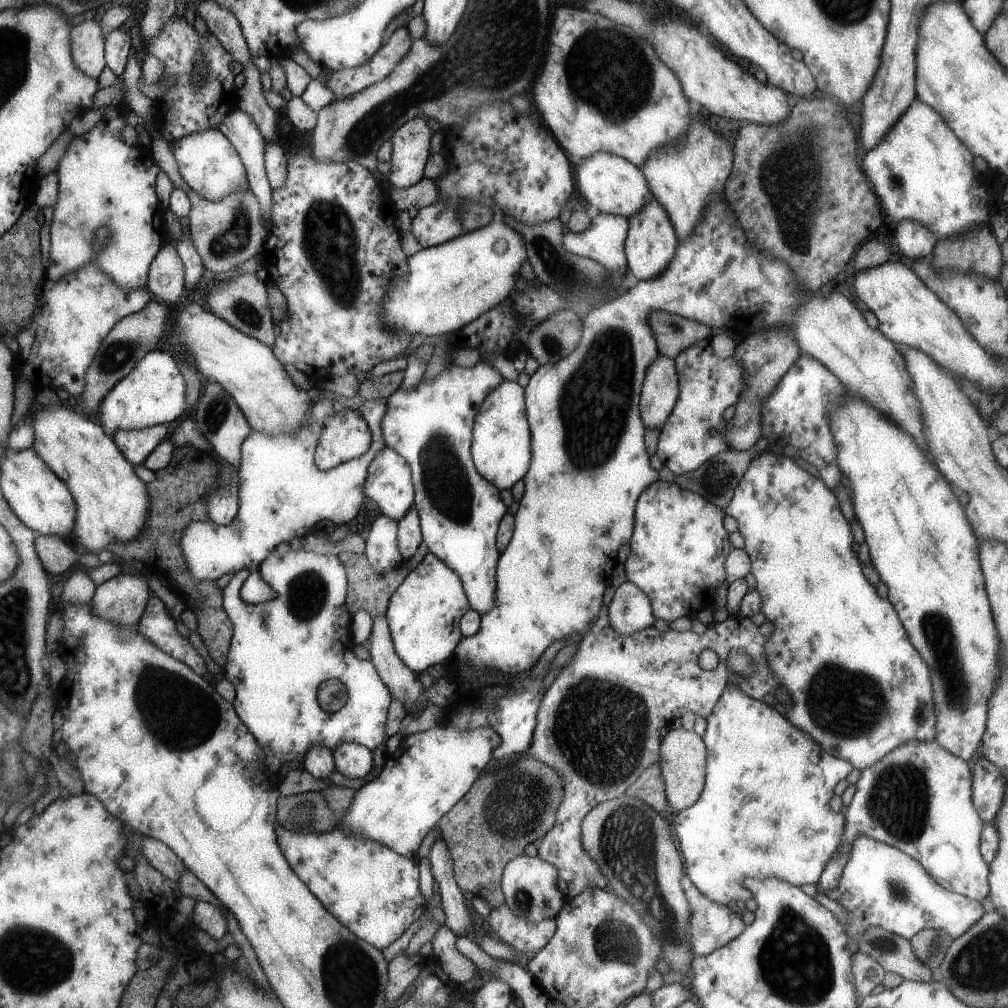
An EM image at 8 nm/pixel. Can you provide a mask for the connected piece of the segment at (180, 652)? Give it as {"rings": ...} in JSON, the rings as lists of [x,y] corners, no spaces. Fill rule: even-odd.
{"rings":[[[158,596],[149,598],[145,614],[142,615],[136,629],[148,640],[154,641],[162,652],[169,653],[184,664],[189,664],[194,672],[201,673],[202,676],[209,675],[204,658],[198,654],[198,650],[192,646],[189,638],[178,632],[175,618]]]}

